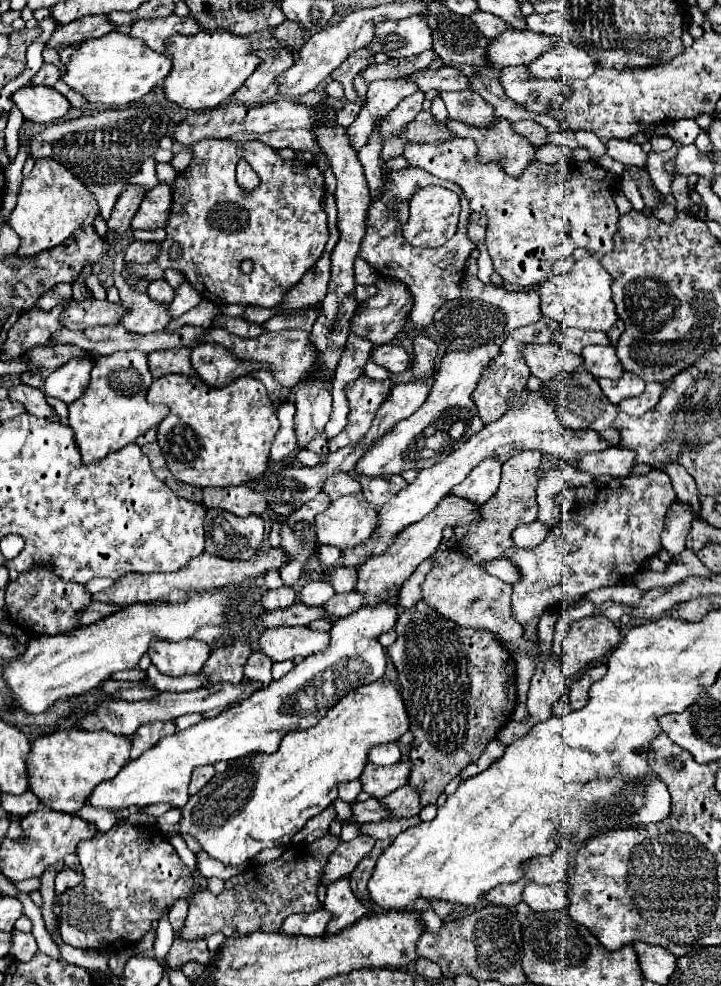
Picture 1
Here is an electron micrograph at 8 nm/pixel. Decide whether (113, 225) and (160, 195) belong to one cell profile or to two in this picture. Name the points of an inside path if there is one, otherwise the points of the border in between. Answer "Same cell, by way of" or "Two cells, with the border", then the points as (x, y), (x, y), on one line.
Two cells, with the border (131, 229), (132, 219), (134, 219), (134, 217), (136, 216), (136, 213), (140, 208), (140, 203), (144, 200), (145, 192)

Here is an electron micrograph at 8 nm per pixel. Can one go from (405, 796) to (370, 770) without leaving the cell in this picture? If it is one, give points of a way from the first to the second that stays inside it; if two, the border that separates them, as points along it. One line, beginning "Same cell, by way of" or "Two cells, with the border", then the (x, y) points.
Two cells, with the border (379, 800), (386, 798), (386, 795), (409, 782)

